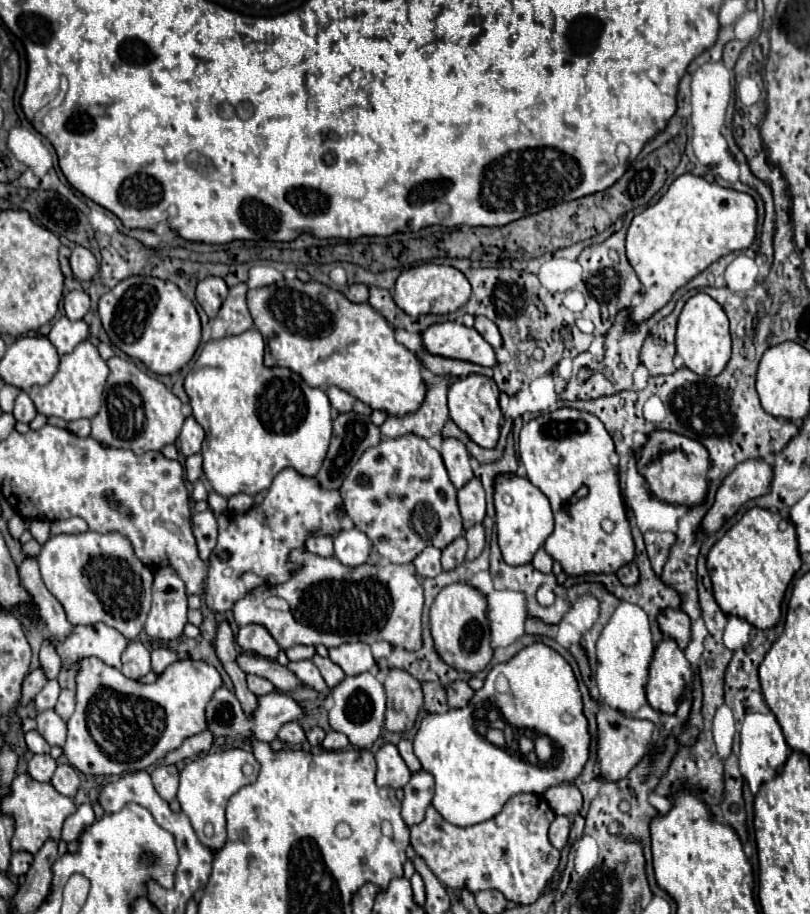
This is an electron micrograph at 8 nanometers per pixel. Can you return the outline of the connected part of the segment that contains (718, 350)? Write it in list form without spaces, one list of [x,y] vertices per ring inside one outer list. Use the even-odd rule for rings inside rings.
[[[697,293],[685,303],[677,323],[677,353],[683,357],[685,367],[705,377],[717,377],[729,363],[731,359],[729,321],[725,311],[713,297],[705,293]]]

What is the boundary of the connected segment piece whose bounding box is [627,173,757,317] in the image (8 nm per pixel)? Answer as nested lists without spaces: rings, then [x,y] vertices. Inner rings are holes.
[[[691,173],[677,177],[655,205],[633,217],[627,231],[627,259],[645,287],[643,317],[667,305],[679,287],[719,257],[747,249],[755,241],[755,229],[757,205],[751,195],[709,183],[705,177]]]

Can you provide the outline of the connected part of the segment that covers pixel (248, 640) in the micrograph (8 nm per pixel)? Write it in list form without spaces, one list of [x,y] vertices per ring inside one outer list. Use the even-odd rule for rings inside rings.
[[[245,625],[239,629],[237,633],[237,643],[241,645],[243,651],[251,651],[259,657],[265,657],[265,659],[275,659],[277,653],[279,653],[279,645],[277,641],[269,635],[269,631],[261,625]]]

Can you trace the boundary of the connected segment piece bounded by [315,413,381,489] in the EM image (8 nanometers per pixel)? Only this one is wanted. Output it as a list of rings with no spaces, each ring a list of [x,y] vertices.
[[[341,413],[333,421],[331,445],[329,445],[327,457],[325,457],[323,465],[321,465],[321,471],[317,473],[315,479],[321,483],[323,489],[339,489],[341,483],[343,483],[343,479],[351,471],[353,463],[357,463],[357,459],[365,453],[365,449],[375,447],[379,441],[381,441],[381,433],[379,433],[379,429],[367,417],[359,417],[355,413]]]

